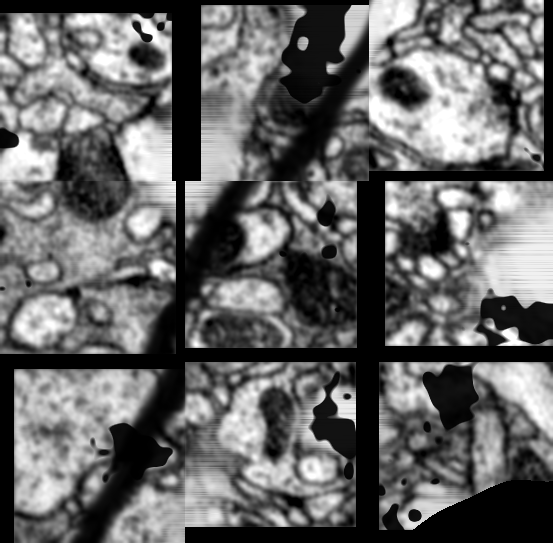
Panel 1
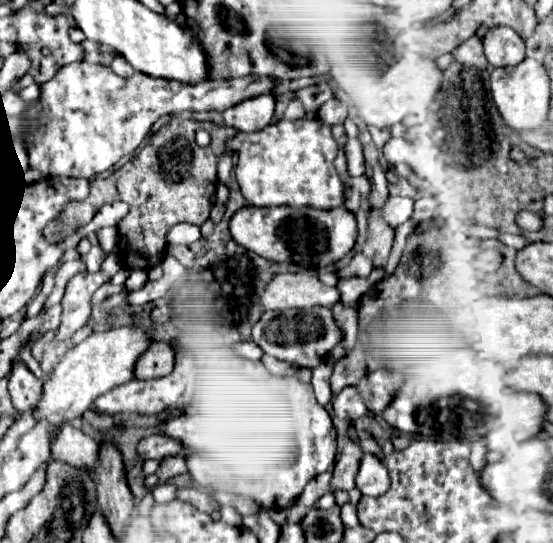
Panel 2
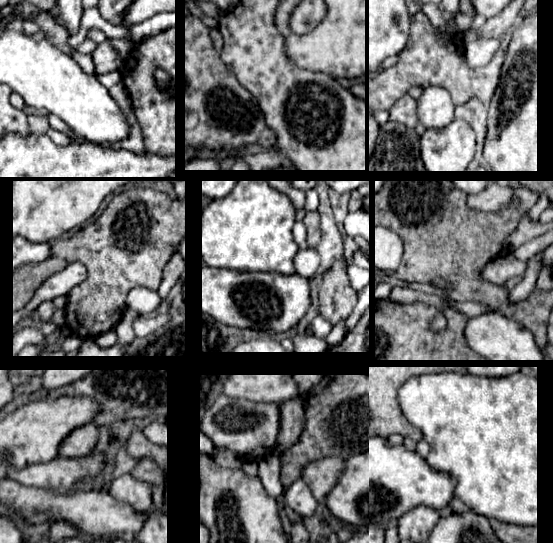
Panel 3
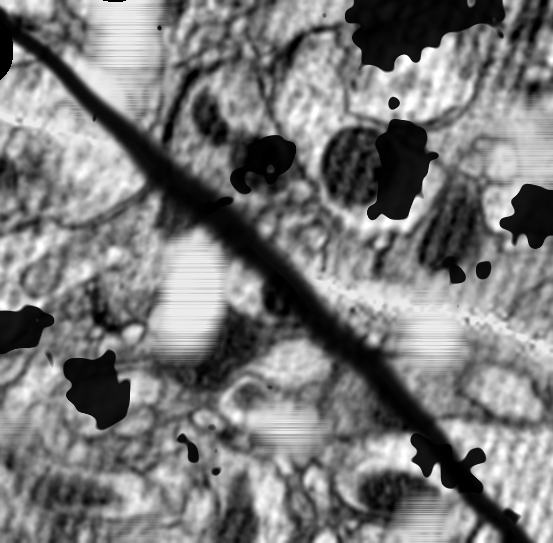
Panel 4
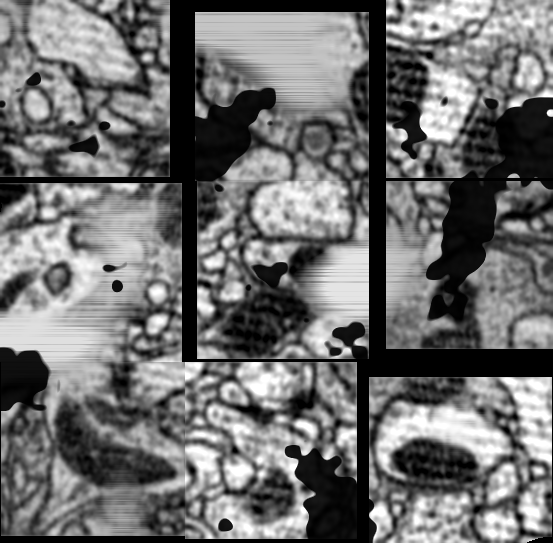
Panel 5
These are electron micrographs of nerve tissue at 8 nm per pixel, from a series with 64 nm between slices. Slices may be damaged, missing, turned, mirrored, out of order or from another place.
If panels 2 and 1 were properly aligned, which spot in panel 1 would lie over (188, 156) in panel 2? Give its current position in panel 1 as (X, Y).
(350, 164)

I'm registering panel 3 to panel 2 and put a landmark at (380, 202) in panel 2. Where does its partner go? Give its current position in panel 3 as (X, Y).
(339, 271)

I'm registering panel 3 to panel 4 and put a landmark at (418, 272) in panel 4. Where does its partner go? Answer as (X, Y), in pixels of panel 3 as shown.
(393, 222)

